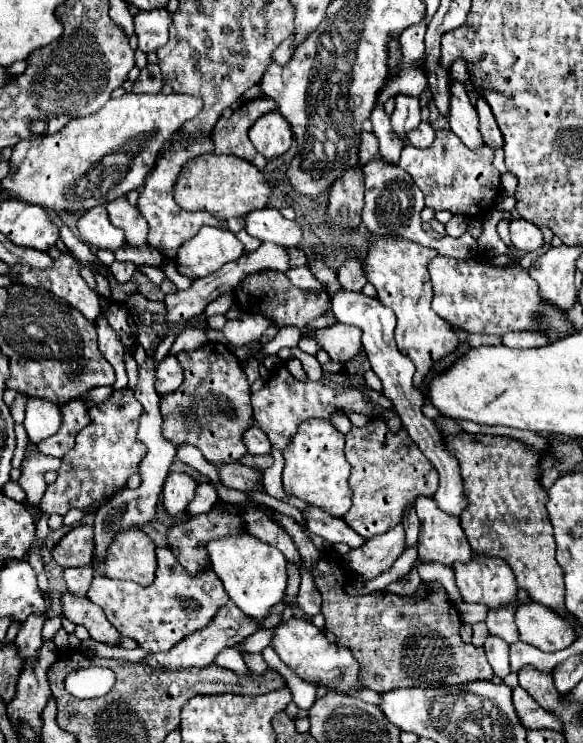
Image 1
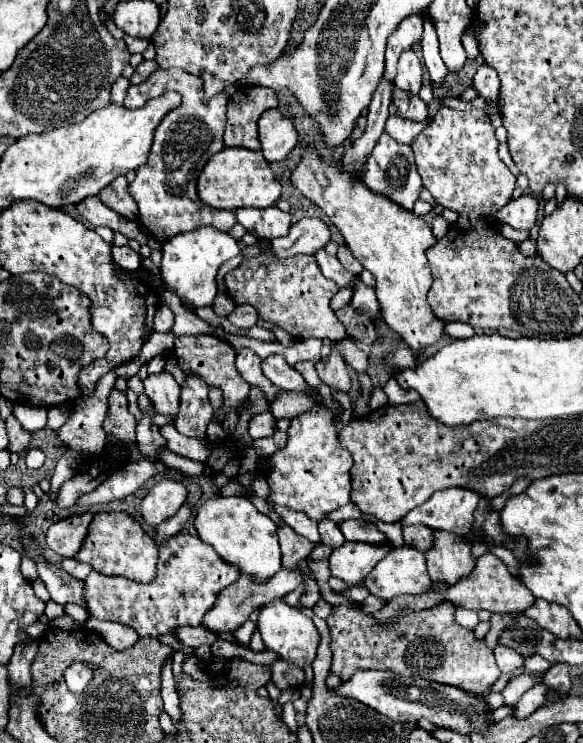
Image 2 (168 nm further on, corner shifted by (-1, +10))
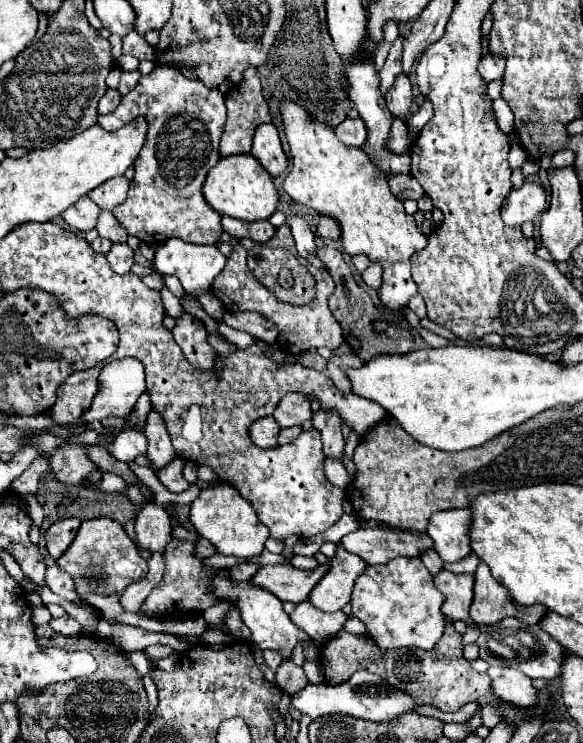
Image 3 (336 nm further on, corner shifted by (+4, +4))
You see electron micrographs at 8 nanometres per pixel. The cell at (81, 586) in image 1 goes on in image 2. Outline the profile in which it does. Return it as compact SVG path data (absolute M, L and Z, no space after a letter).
M64 558L60 566L62 566L72 578L76 578L76 580L84 580L84 578L90 574L90 570L92 570L88 564L82 564L82 562L74 560L74 558Z

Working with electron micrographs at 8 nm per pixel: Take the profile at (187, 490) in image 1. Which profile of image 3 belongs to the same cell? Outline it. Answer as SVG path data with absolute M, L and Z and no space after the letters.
M147 502L141 506L137 518L135 518L135 534L137 542L149 550L165 550L167 542L171 540L171 516L169 512L157 504L157 502Z

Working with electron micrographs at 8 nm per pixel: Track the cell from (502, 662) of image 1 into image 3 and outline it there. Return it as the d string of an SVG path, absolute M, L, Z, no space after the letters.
M491 666L489 676L491 676L491 686L501 700L511 702L519 708L529 708L537 704L531 678L527 678L519 670L507 666Z

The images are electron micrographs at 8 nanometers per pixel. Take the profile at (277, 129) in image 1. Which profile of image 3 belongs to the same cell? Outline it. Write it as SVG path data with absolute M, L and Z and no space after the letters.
M261 124L253 136L251 154L263 164L271 176L279 176L287 168L287 156L283 152L275 124Z

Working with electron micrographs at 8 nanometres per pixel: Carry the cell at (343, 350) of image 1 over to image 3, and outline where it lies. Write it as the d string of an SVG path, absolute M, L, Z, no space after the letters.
M319 410L313 414L311 420L313 420L313 426L321 432L325 456L342 460L345 441L341 418L337 418L333 410Z

